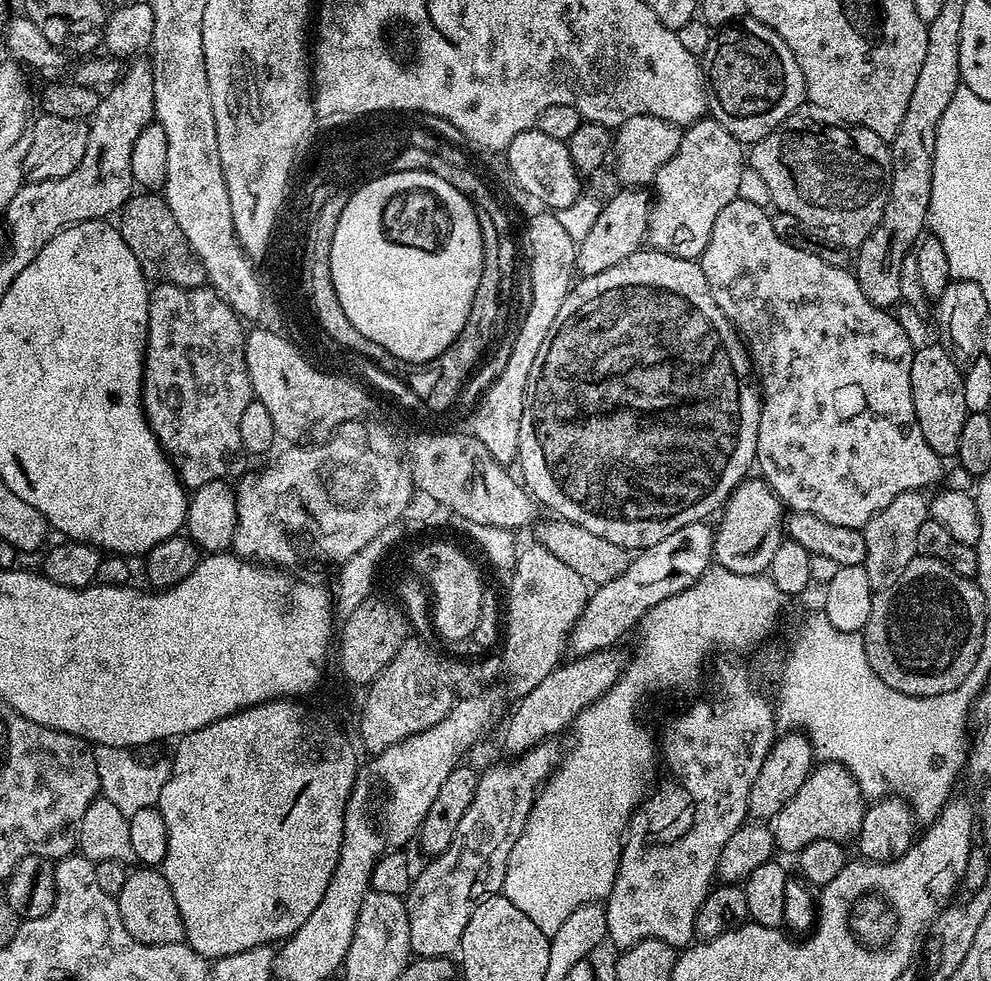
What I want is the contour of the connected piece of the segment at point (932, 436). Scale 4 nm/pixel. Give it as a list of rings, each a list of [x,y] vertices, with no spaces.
[[[926,344],[917,347],[912,353],[910,386],[914,414],[918,418],[918,426],[922,426],[922,438],[926,438],[926,446],[930,446],[930,450],[934,450],[941,458],[952,458],[958,450],[962,422],[966,422],[969,414],[962,368],[956,365],[957,357],[947,347],[944,349],[936,344]]]

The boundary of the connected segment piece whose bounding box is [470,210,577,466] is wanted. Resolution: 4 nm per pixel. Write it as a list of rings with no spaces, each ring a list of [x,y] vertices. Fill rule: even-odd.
[[[540,210],[528,224],[526,246],[533,253],[529,259],[529,312],[517,332],[517,340],[513,342],[506,366],[494,376],[493,384],[491,381],[475,401],[476,413],[472,416],[472,428],[470,427],[471,435],[476,436],[478,442],[486,446],[486,450],[490,450],[490,458],[494,458],[499,464],[508,466],[511,465],[511,460],[513,463],[517,459],[530,369],[534,366],[534,358],[538,358],[538,350],[542,350],[542,342],[546,342],[550,326],[554,326],[554,318],[558,318],[558,310],[562,310],[562,302],[566,302],[568,290],[577,275],[576,245],[551,211]]]

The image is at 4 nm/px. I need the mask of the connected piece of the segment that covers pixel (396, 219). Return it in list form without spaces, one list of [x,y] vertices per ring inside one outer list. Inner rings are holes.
[[[413,166],[405,172],[388,172],[385,176],[373,175],[365,179],[353,191],[346,202],[345,209],[341,211],[338,218],[338,231],[336,232],[336,248],[330,250],[329,272],[332,275],[334,290],[337,291],[338,301],[342,304],[342,313],[360,333],[366,334],[370,342],[378,342],[387,350],[389,357],[397,356],[405,360],[408,366],[425,364],[428,360],[438,358],[458,338],[466,318],[470,314],[470,306],[474,302],[474,290],[478,290],[478,278],[482,274],[484,265],[484,243],[478,226],[475,206],[458,189],[450,184],[446,178],[439,177],[435,172],[421,170]]]

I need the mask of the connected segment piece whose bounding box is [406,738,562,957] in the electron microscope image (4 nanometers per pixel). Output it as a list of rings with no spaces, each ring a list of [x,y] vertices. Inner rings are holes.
[[[552,738],[543,740],[538,746],[508,758],[505,764],[496,764],[479,773],[474,802],[470,802],[466,814],[462,814],[462,822],[458,822],[458,830],[454,830],[450,846],[442,854],[431,857],[427,861],[428,865],[421,872],[419,869],[415,873],[412,885],[408,887],[406,903],[410,922],[410,946],[417,957],[451,957],[459,949],[466,922],[470,922],[470,914],[474,914],[477,904],[487,896],[497,895],[503,889],[510,850],[514,850],[514,842],[518,842],[526,826],[528,815],[536,801],[536,793],[560,763],[562,748],[556,743]]]

